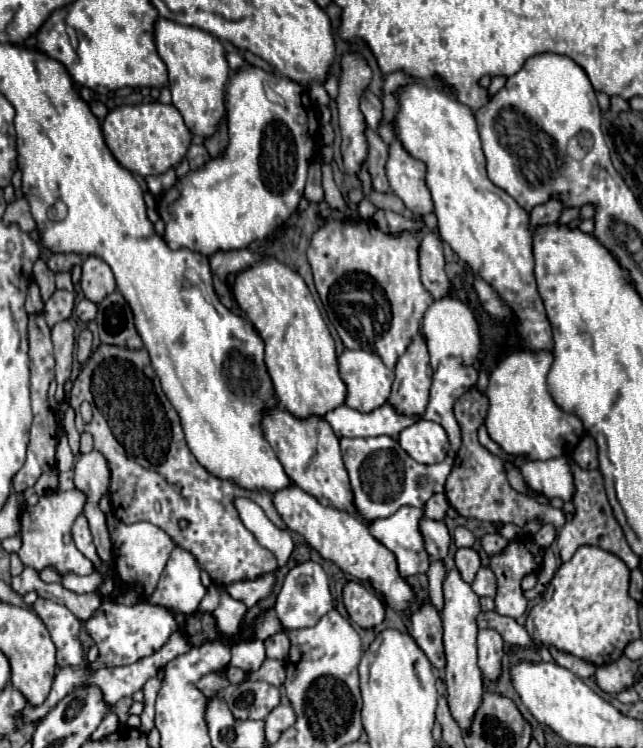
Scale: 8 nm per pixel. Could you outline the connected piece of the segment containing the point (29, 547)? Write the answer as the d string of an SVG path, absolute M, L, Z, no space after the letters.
M72 489L72 491L56 491L50 495L44 495L44 497L40 497L40 501L34 507L26 507L20 517L20 523L22 523L22 531L20 531L22 549L18 553L20 561L26 567L36 569L38 573L46 567L52 567L60 575L94 573L94 565L76 549L72 533L70 533L72 523L84 511L84 505L86 505L86 495L78 489Z

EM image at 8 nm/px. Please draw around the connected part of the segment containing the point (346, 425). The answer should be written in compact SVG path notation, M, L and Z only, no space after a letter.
M390 403L382 405L372 413L360 413L346 405L330 411L326 415L336 437L378 437L390 435L396 437L402 429L416 423L418 417L398 415Z

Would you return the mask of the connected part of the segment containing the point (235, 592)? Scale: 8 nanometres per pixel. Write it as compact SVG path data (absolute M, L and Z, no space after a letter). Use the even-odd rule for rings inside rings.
M268 573L268 575L262 575L254 581L240 581L240 583L232 583L226 587L226 591L238 599L238 601L244 601L248 607L256 605L260 599L268 597L270 591L272 591L272 585L274 585L274 573Z

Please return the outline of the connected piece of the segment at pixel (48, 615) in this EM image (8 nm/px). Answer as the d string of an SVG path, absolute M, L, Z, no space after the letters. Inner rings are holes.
M38 597L38 601L34 603L34 611L44 621L44 625L50 631L50 637L58 649L56 651L58 667L82 665L84 651L82 651L82 643L78 639L82 625L72 615L72 611L64 605L58 605L58 603L42 599L42 597Z

